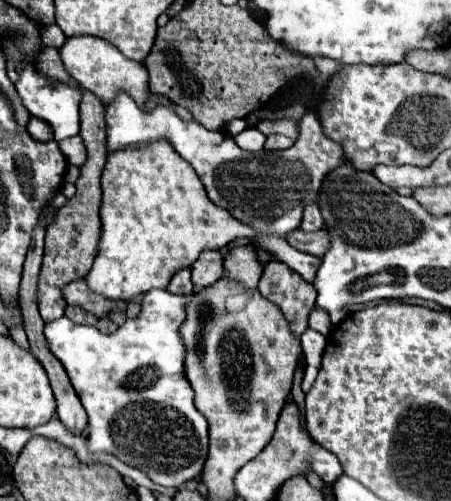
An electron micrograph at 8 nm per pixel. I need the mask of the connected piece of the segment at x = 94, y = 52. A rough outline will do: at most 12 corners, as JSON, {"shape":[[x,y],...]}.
{"shape":[[91,35],[59,49],[65,71],[109,105],[125,91],[139,107],[149,73]]}

